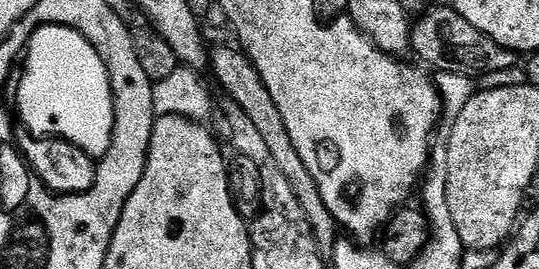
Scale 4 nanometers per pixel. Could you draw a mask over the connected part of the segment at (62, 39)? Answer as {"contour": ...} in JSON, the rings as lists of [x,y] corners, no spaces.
{"contour":[[[65,23],[40,24],[29,40],[24,62],[24,74],[18,86],[19,121],[25,128],[32,126],[40,134],[53,134],[67,140],[77,151],[81,150],[93,160],[103,158],[115,139],[114,126],[118,108],[112,88],[111,71],[99,52],[81,34]]]}

